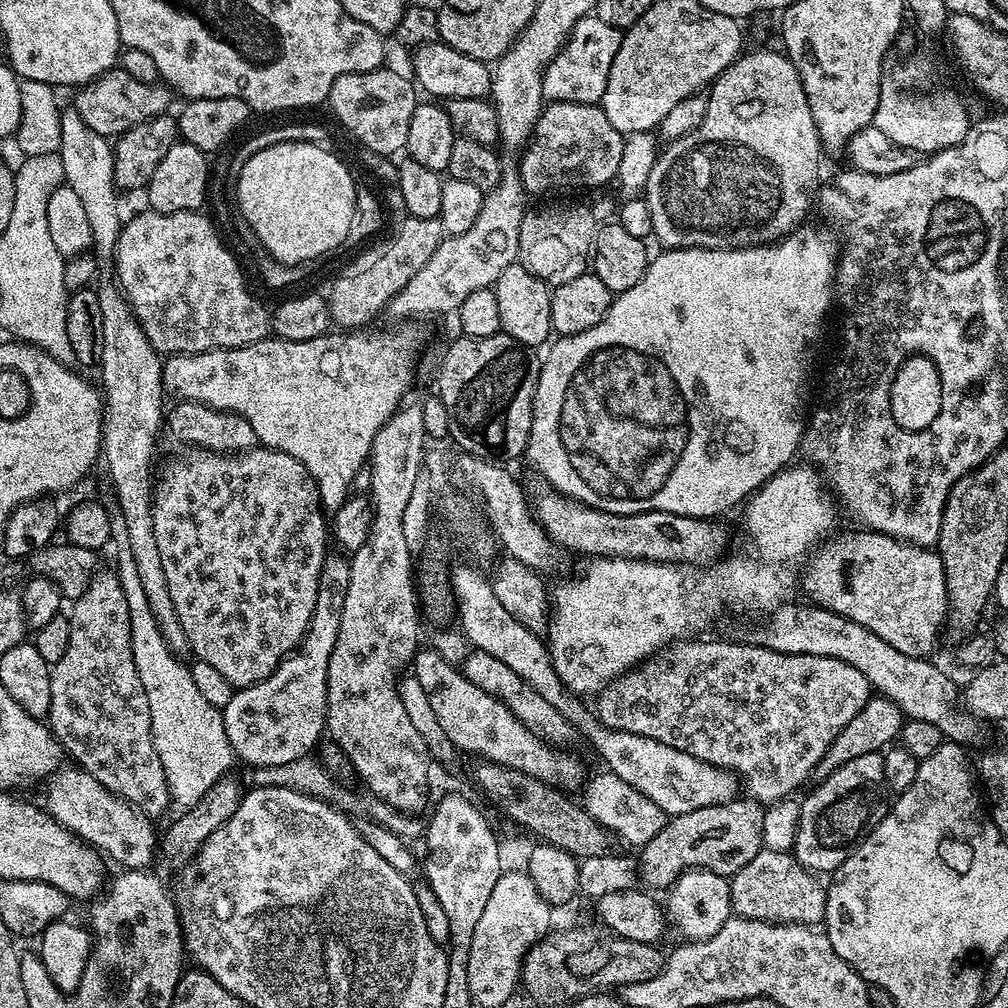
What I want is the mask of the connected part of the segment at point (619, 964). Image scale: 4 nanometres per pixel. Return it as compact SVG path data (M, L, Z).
M564 928L561 932L550 931L525 955L519 979L522 990L524 988L525 994L536 1004L560 1004L565 999L564 1004L569 998L581 997L596 989L611 989L611 984L623 986L630 982L646 982L646 978L654 978L654 974L658 974L664 967L665 957L662 952L660 956L656 944L624 940L618 935L613 935L611 939L600 944L600 936L592 928Z

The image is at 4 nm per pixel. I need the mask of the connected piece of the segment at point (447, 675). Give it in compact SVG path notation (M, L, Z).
M421 647L416 653L414 675L425 690L427 701L430 702L439 725L446 730L450 742L461 753L469 752L476 756L472 758L489 760L525 772L561 790L579 789L585 783L584 764L578 757L571 756L568 750L534 742L532 731L518 722L518 718L510 714L501 700L486 694L486 690L478 690L478 686L467 680L463 671L447 661L440 650Z

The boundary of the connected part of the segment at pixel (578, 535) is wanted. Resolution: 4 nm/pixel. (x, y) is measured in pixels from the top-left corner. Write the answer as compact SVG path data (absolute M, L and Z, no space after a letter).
M543 490L534 500L534 515L549 538L563 549L581 552L584 558L617 556L623 560L649 560L663 564L691 564L711 566L725 555L728 532L703 516L679 516L662 510L638 514L610 514L606 510L587 508L586 505Z

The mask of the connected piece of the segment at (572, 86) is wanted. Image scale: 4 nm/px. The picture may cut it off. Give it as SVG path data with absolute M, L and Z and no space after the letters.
M594 14L582 17L560 53L546 66L542 82L545 101L553 104L599 104L606 90L606 82L610 82L610 66L614 66L614 54L618 54L618 46L622 46L623 41L624 32L621 29L605 24Z

